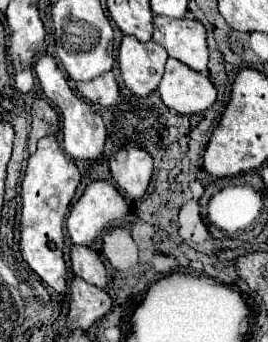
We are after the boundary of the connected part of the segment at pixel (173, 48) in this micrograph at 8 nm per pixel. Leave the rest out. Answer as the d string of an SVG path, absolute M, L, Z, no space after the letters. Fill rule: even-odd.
M155 16L153 26L153 40L161 44L171 58L183 62L195 72L207 72L209 48L205 40L205 26L201 22L189 18L175 20L167 16Z

